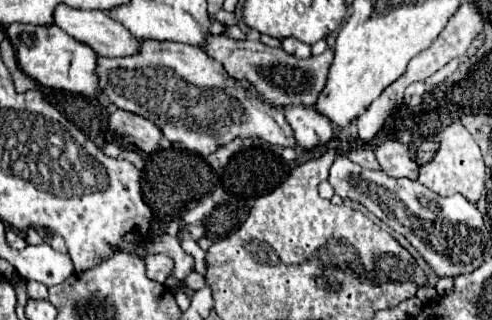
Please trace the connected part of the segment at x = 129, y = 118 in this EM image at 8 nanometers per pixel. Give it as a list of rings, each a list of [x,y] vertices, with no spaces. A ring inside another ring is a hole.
[[[117,109],[109,117],[109,129],[115,131],[117,135],[125,137],[129,143],[133,143],[135,147],[139,147],[145,153],[155,153],[155,151],[173,147],[173,143],[167,141],[167,137],[163,137],[161,129],[153,121],[139,117],[131,111]]]

